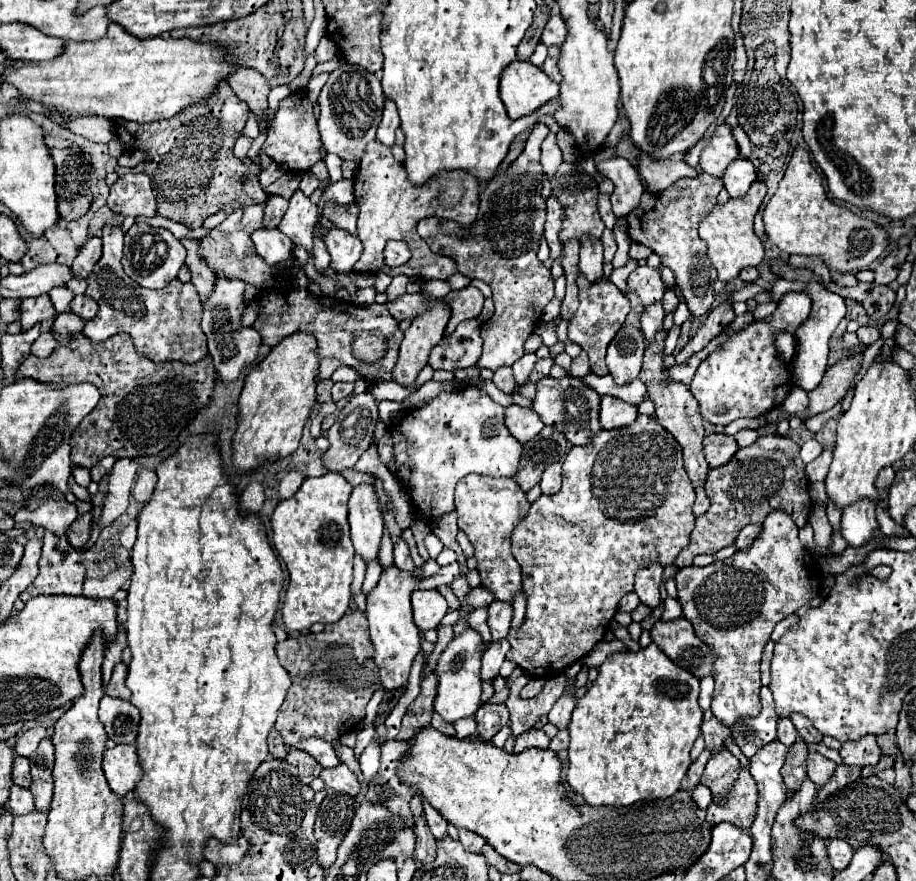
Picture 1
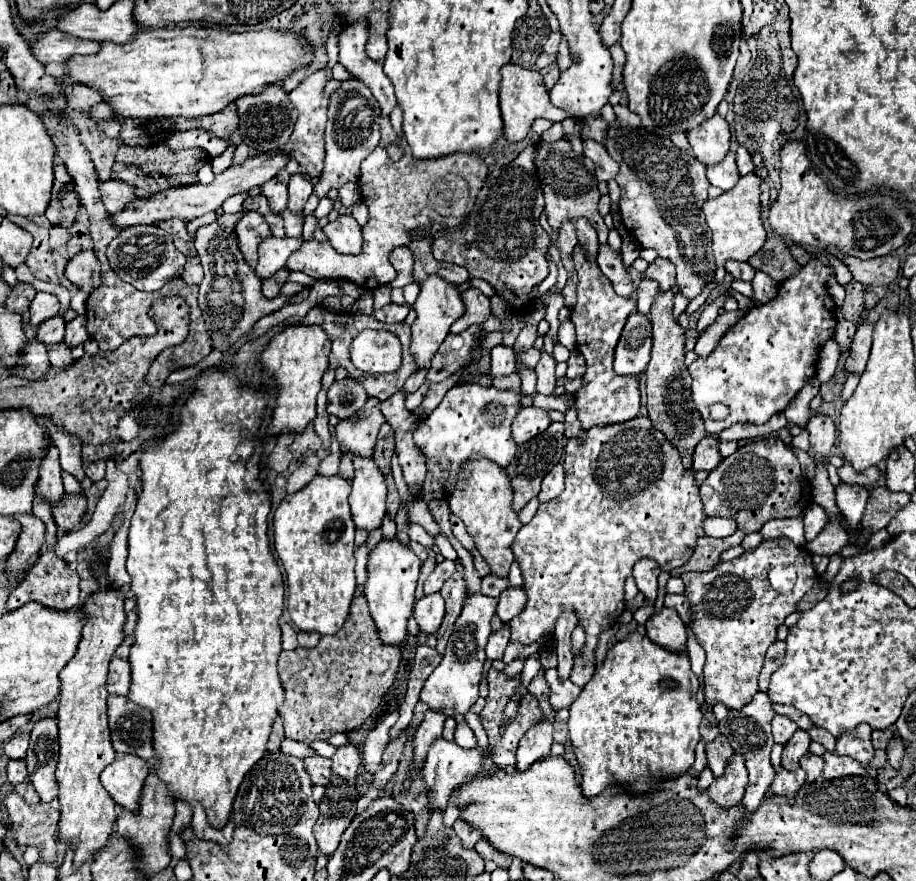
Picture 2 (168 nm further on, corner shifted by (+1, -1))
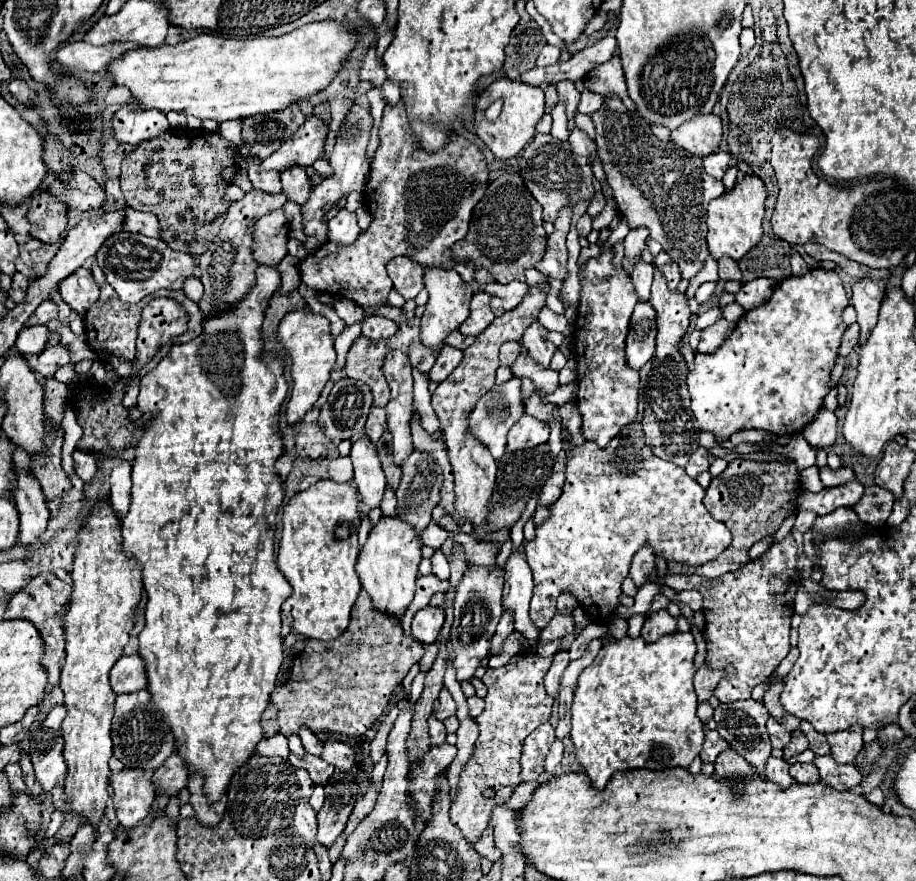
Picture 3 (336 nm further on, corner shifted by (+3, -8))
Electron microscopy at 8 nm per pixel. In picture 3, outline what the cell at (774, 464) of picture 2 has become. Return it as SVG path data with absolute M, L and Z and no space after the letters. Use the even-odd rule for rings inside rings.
M734 459L728 467L712 479L710 487L704 495L704 505L708 513L716 519L726 523L732 529L734 541L732 545L712 559L710 563L698 567L686 567L686 573L698 573L700 577L720 577L724 573L736 571L746 565L748 549L778 531L782 521L796 511L796 499L800 495L800 475L798 467L792 461L752 461L752 459Z

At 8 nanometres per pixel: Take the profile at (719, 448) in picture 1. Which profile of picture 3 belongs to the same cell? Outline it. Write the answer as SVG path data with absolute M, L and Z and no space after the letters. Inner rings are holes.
M698 447L698 451L690 457L688 465L686 465L686 473L696 479L702 471L708 471L710 464L708 461L709 453L704 447Z

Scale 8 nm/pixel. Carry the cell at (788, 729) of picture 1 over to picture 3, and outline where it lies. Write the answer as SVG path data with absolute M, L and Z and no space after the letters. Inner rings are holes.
M772 717L768 719L766 727L768 727L768 735L770 735L770 741L772 741L772 747L784 749L788 745L788 741L790 741L790 733L782 725L778 725L778 721L772 719Z

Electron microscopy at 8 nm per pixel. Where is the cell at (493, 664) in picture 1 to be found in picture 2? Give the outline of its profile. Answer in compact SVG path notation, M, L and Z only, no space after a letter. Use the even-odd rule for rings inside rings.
M504 624L498 632L492 632L492 636L488 640L488 646L486 646L486 656L490 660L500 660L508 640L510 640L510 628L508 628L508 624Z

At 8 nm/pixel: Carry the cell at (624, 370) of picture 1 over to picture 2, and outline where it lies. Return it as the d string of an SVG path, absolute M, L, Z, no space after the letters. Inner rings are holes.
M640 312L630 314L620 342L616 346L614 372L622 376L638 376L646 370L650 362L652 348L652 324L648 316L640 316Z

